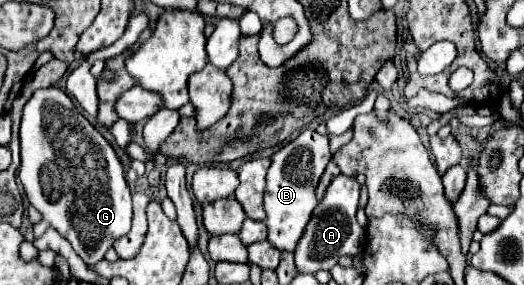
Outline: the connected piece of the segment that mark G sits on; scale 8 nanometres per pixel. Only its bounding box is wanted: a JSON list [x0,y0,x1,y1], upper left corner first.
[18,85,132,267]

